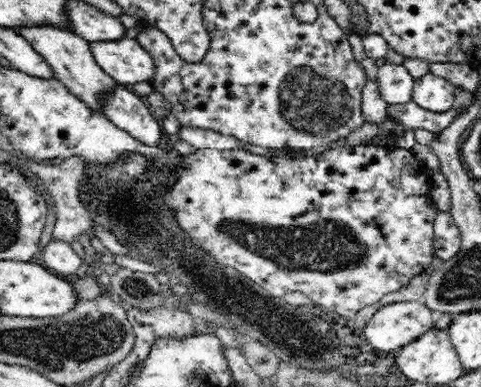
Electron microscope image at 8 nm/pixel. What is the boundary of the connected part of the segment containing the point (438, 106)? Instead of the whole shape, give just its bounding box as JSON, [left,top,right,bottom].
[412,72,455,113]

